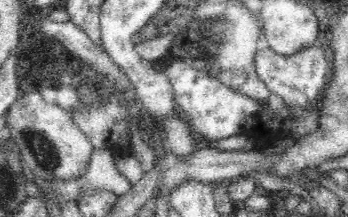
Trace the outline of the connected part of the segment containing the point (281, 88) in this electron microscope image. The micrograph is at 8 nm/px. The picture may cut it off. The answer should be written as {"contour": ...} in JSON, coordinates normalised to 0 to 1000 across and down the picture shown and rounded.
{"contour":[[[899,207],[836,258],[796,249],[779,221],[739,230],[733,286],[744,364],[761,378],[779,429],[807,442],[819,484],[882,493],[894,475],[917,479],[917,424],[934,415],[934,378],[945,369],[945,286],[934,272],[922,217]]]}

